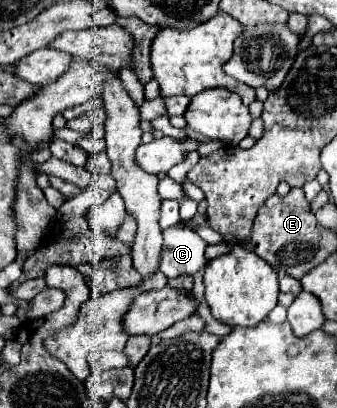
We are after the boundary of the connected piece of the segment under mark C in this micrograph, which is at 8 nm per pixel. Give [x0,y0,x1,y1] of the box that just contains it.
[160,223,206,279]

